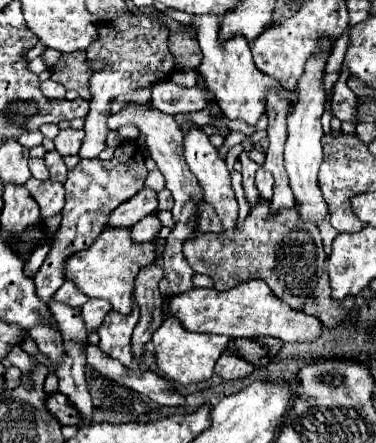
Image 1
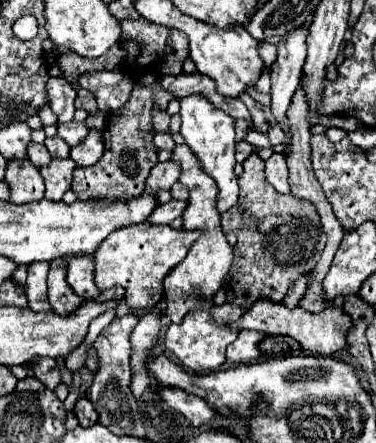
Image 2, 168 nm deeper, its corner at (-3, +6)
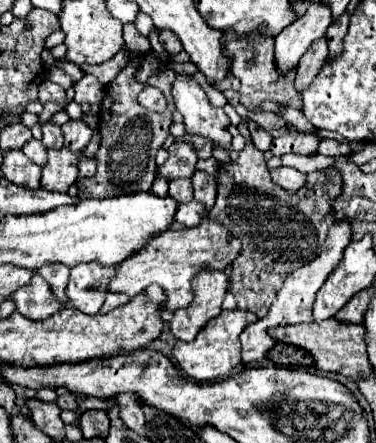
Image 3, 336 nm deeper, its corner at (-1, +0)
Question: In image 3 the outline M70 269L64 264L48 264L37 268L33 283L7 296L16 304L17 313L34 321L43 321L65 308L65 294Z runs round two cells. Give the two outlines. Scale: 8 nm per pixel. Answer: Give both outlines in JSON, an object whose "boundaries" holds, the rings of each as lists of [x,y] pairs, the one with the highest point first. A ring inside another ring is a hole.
{"boundaries":[[[[48,264],[42,265],[40,268],[37,268],[35,273],[42,276],[50,284],[51,290],[53,290],[54,295],[58,300],[63,302],[63,305],[68,304],[68,299],[65,294],[67,288],[70,269],[64,264]]],[[[34,273],[33,283],[29,287],[22,287],[7,296],[16,304],[17,313],[34,321],[43,321],[54,316],[65,308],[63,302],[56,298],[50,284],[45,278]]]]}

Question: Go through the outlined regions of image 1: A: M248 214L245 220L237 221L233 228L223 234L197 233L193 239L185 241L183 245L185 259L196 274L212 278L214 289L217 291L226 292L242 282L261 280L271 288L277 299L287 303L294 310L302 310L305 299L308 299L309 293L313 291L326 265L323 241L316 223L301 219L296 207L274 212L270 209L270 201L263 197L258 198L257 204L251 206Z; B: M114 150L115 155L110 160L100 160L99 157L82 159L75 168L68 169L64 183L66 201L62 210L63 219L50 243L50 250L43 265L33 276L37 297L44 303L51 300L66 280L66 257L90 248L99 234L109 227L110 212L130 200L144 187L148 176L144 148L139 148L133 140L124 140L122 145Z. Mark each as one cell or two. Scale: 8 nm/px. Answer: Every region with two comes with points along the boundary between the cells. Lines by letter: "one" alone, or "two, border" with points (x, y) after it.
A: one
B: one

